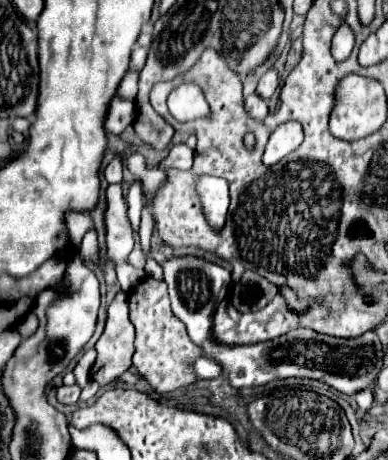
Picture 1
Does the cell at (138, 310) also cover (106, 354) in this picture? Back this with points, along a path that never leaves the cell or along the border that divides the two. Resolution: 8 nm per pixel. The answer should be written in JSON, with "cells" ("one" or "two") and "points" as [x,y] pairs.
{"cells":"two","points":[[128,293],[129,317],[136,331],[136,339],[134,342],[136,351],[134,354],[134,358],[132,358],[132,364]]}

